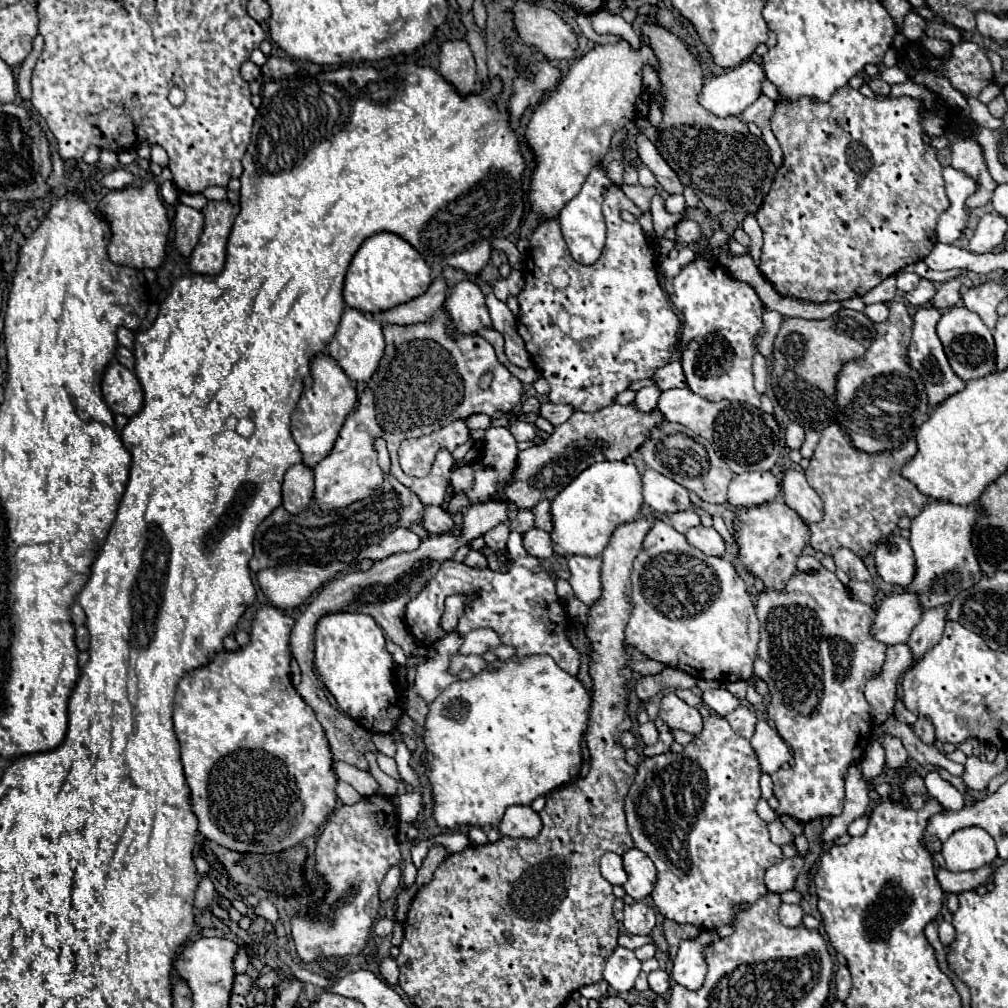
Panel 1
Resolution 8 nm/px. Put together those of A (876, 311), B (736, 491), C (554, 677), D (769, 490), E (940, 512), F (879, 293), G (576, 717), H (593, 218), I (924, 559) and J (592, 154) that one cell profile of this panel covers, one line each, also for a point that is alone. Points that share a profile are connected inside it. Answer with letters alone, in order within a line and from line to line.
A
B D
C G
E I
F
H
J

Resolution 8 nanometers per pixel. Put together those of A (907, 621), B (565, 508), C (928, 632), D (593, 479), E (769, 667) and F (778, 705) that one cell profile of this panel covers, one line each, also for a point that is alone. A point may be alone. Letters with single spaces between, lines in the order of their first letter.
A
B D
C
E F

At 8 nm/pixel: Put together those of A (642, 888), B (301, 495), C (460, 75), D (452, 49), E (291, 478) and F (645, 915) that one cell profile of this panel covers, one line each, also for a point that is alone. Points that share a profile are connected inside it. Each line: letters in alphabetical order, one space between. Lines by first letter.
A
B E
C D
F

